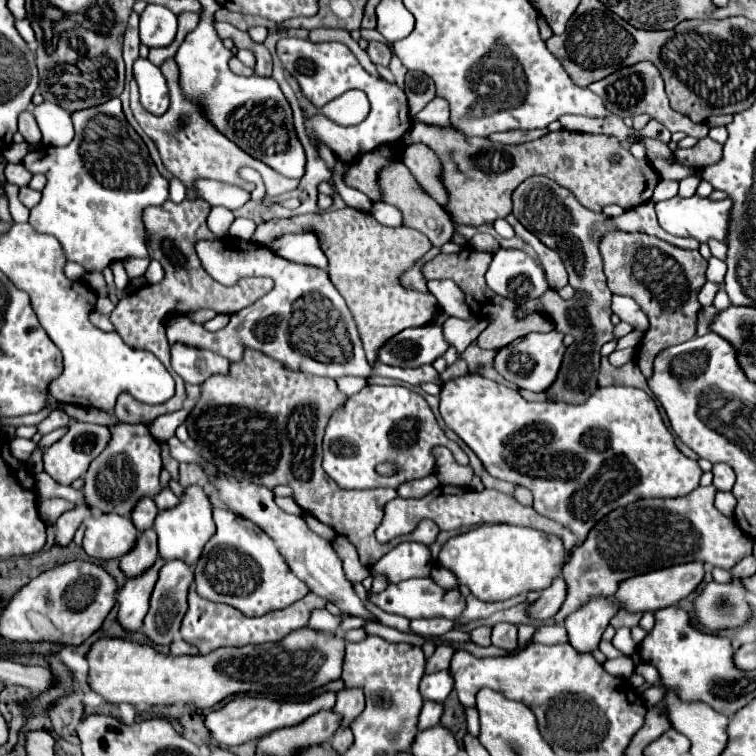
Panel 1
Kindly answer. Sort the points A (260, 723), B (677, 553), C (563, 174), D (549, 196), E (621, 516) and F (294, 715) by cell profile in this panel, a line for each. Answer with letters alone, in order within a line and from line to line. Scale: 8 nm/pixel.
A F
B E
C
D

